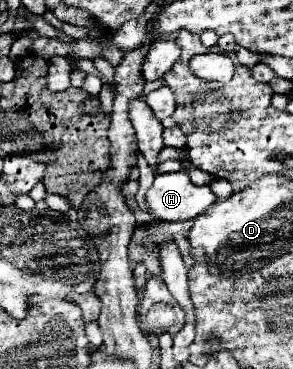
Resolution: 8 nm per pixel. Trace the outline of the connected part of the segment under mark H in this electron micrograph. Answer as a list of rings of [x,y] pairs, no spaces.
[[[159,173],[145,197],[159,221],[187,221],[217,201],[209,185],[195,185],[187,173]]]

